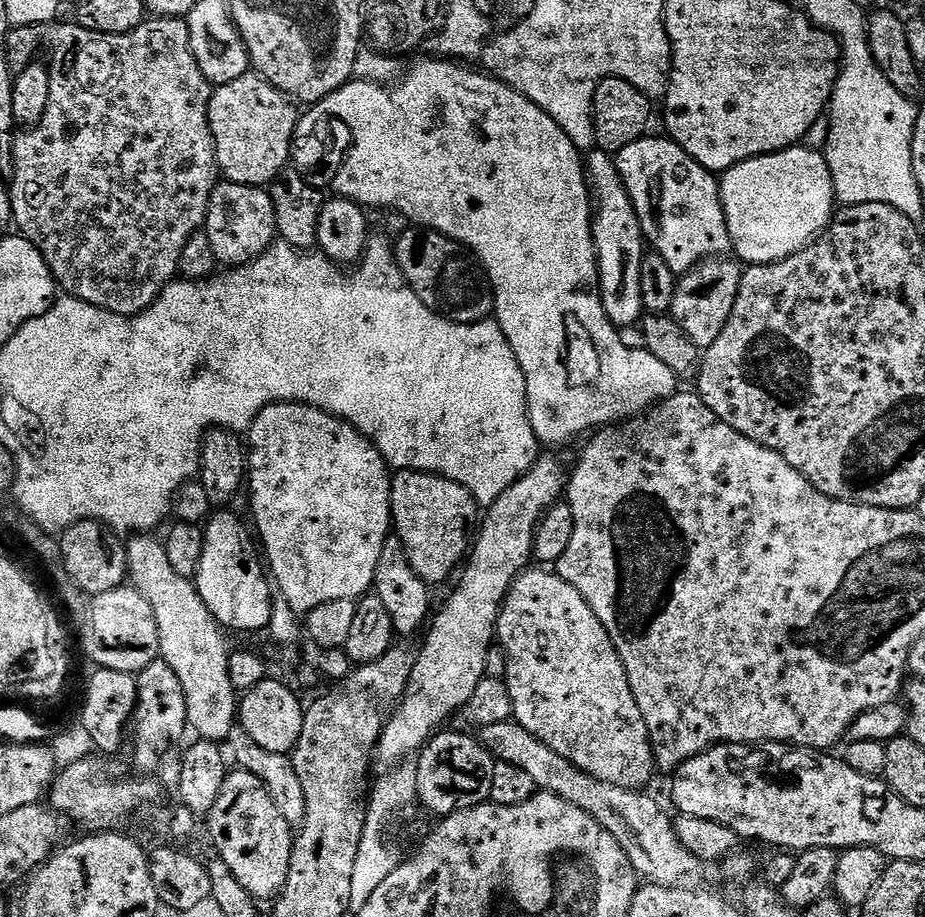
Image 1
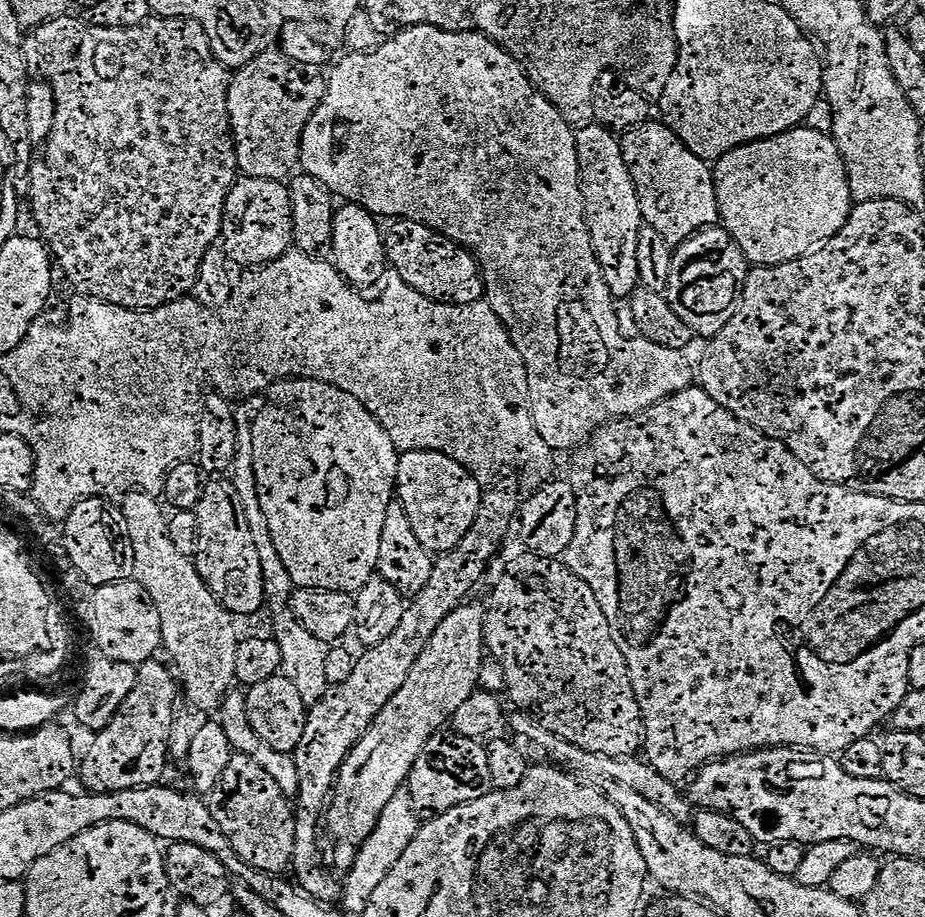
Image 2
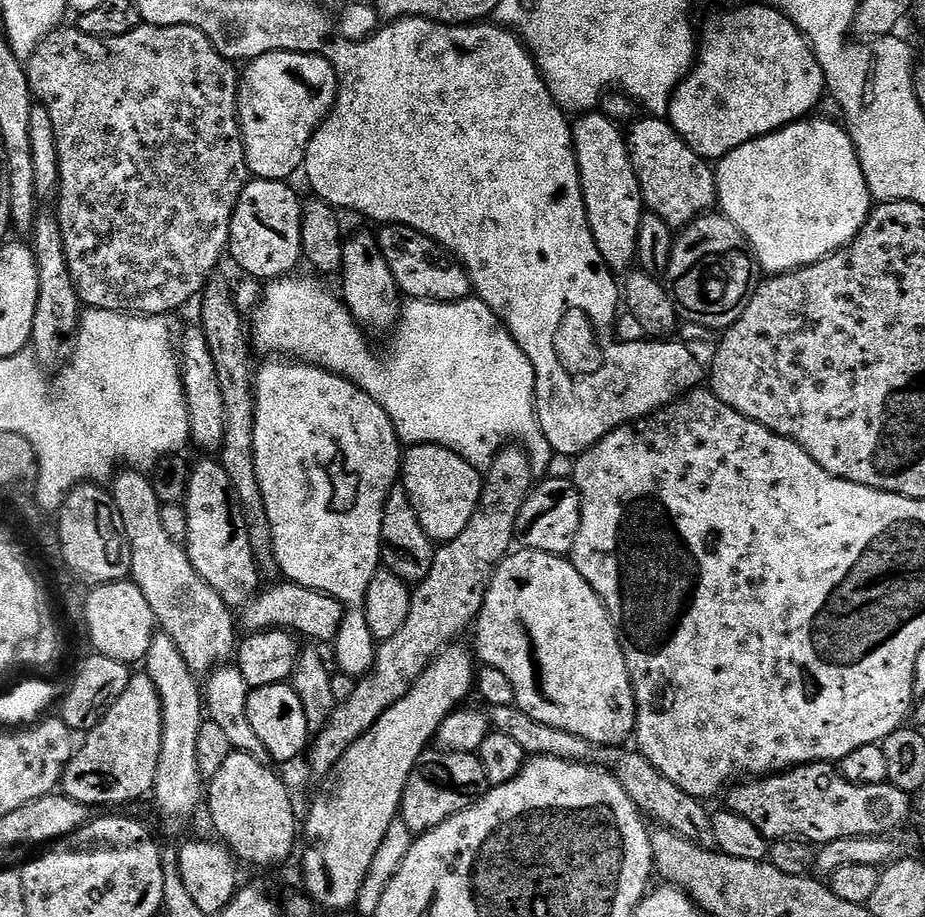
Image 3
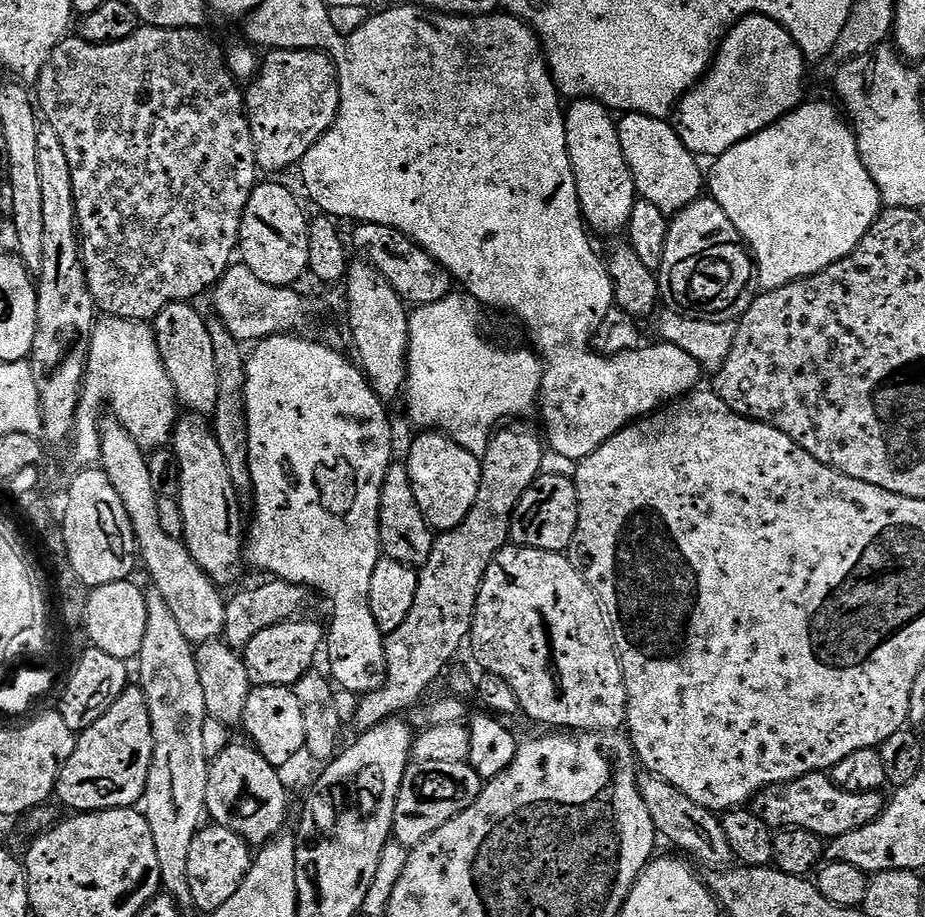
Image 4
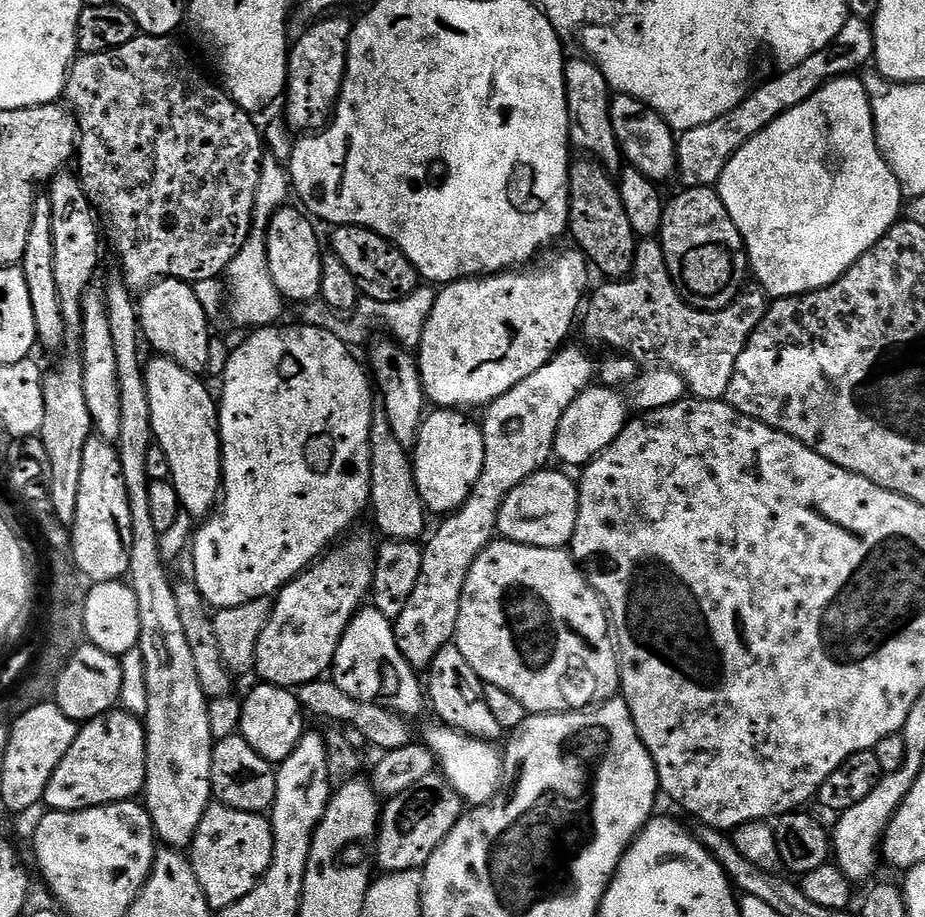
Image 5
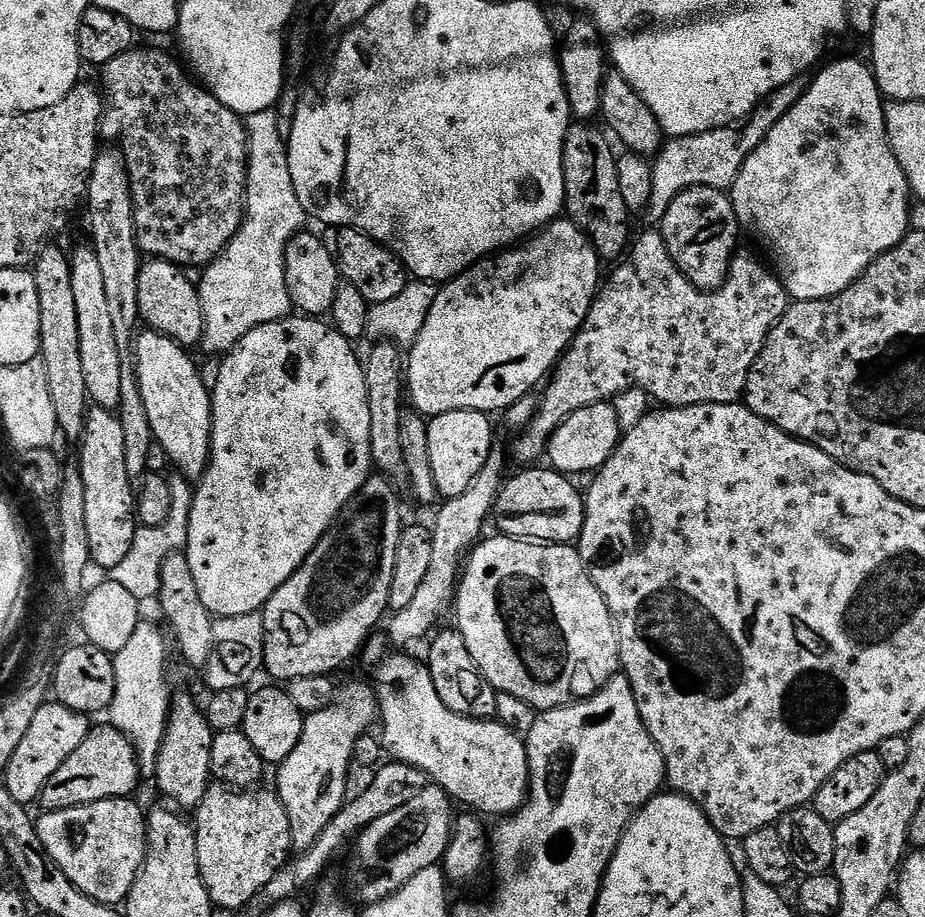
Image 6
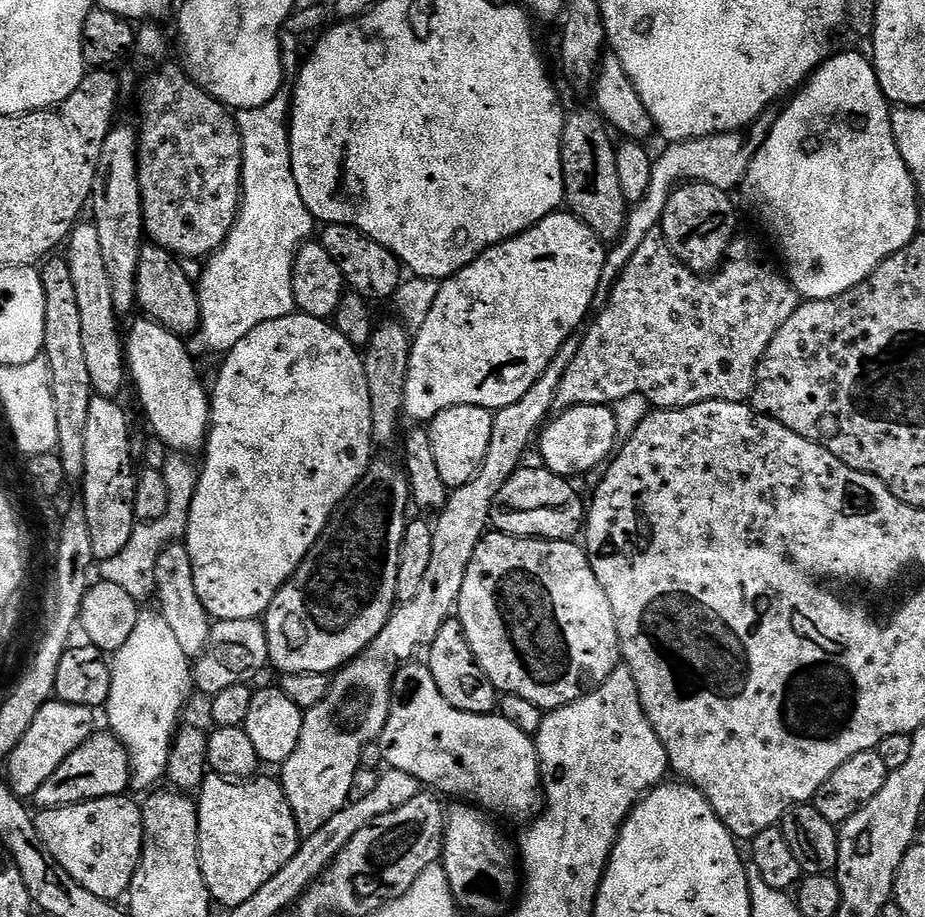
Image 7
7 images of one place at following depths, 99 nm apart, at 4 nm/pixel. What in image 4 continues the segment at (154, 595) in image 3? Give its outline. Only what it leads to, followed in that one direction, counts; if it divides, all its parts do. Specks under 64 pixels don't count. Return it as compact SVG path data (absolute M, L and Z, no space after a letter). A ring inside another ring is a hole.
M115 418L105 419L100 424L99 463L110 478L114 490L118 490L122 506L126 506L126 514L130 514L139 559L148 563L148 572L156 583L153 584L155 591L166 598L166 606L170 606L174 618L178 618L182 634L186 634L193 646L221 639L226 622L225 597L220 597L221 589L197 566L183 543L170 538L170 534L165 534L162 526L158 526L158 497L154 482L150 482L148 456L140 443Z

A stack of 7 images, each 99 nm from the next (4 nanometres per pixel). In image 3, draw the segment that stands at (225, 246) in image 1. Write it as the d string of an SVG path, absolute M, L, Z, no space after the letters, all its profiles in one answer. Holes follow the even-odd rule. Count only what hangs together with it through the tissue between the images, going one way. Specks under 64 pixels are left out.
M249 179L248 185L242 190L238 198L238 206L230 222L227 251L232 252L236 264L245 273L245 277L259 282L271 282L284 277L296 268L296 263L301 263L304 247L302 246L302 200L296 197L291 183L283 180L257 180Z

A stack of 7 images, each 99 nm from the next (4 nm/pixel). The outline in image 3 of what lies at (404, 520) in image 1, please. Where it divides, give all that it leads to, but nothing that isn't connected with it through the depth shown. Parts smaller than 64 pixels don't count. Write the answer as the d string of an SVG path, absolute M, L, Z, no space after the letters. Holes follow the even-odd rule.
M413 444L402 456L402 486L422 522L422 530L434 542L458 538L474 518L484 489L481 469L470 466L454 450L437 444Z

